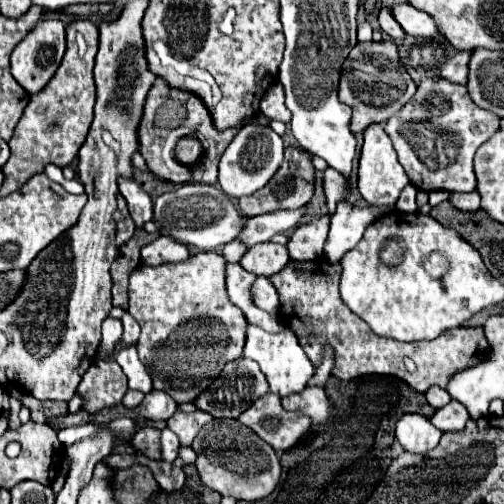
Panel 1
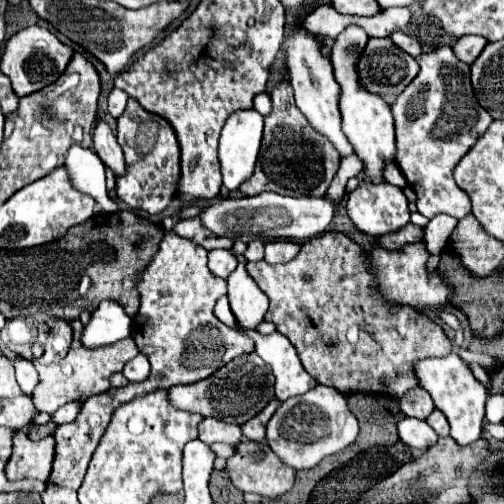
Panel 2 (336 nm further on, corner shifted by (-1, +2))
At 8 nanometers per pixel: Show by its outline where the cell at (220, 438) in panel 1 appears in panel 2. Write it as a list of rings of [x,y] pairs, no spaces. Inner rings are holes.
[[[241,441],[235,447],[235,453],[227,459],[227,467],[225,471],[229,473],[231,483],[241,489],[243,493],[257,493],[261,497],[267,499],[277,499],[279,495],[287,493],[293,487],[293,479],[295,479],[295,469],[287,467],[271,449],[265,441],[257,443],[257,441]]]

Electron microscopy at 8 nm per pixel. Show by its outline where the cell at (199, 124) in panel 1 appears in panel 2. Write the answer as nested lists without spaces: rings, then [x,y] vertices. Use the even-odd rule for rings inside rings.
[[[129,99],[127,109],[117,119],[117,139],[127,163],[127,173],[117,177],[117,197],[131,209],[143,209],[151,215],[165,211],[181,179],[181,149],[171,123],[159,115],[147,113],[135,99]]]

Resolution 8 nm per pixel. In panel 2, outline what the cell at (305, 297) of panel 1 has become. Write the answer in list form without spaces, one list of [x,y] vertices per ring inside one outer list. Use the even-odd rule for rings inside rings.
[[[327,231],[301,245],[297,257],[283,265],[269,265],[265,261],[247,263],[247,273],[269,297],[267,321],[277,325],[299,353],[305,371],[323,385],[331,385],[341,393],[377,393],[385,391],[391,397],[403,397],[411,387],[417,387],[415,361],[423,357],[445,357],[453,343],[445,329],[427,315],[411,311],[409,307],[395,307],[383,303],[375,289],[375,279],[367,273],[361,247],[343,233]]]

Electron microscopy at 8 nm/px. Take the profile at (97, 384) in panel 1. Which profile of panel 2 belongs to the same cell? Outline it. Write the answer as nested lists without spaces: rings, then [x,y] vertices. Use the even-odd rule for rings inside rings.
[[[75,401],[75,403],[67,403],[67,405],[63,405],[55,415],[53,415],[53,423],[57,423],[57,425],[63,425],[63,423],[71,423],[75,417],[77,417],[77,413],[79,413],[79,409],[83,407],[83,401]]]

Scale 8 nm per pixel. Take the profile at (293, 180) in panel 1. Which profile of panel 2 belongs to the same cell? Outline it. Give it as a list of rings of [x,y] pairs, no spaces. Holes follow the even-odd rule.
[[[281,81],[273,93],[273,111],[265,117],[265,133],[261,143],[261,153],[255,165],[255,173],[239,191],[243,195],[259,195],[261,191],[275,191],[289,197],[323,197],[333,175],[339,169],[341,155],[337,149],[319,135],[295,107],[293,91],[289,83]]]

